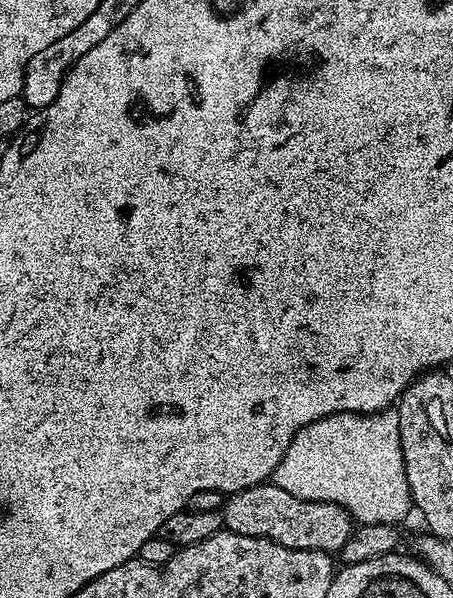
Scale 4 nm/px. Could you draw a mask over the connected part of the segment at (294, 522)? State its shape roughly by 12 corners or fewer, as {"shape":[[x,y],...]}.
{"shape":[[273,481],[228,494],[226,530],[338,553],[353,530],[335,503]]}

